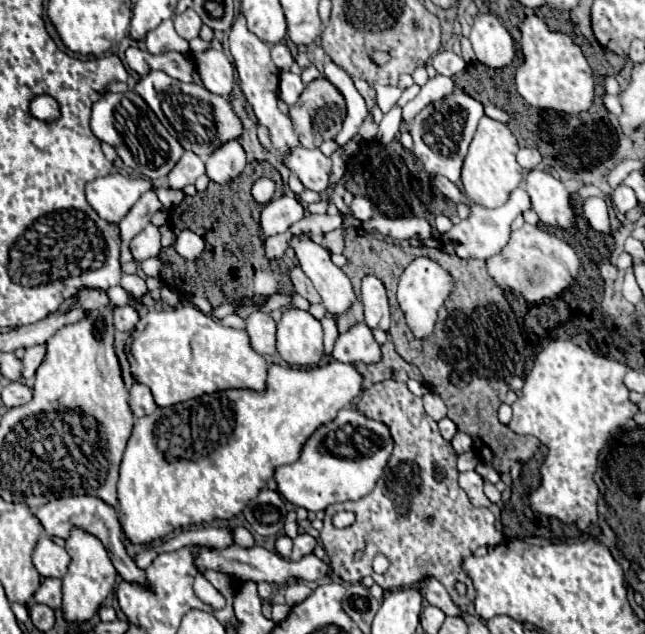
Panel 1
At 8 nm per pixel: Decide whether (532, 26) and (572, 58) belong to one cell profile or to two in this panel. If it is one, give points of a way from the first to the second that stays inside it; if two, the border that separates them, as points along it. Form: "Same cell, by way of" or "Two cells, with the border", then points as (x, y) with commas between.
Same cell, by way of (553, 40)

